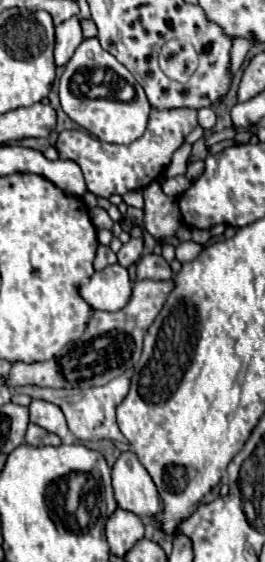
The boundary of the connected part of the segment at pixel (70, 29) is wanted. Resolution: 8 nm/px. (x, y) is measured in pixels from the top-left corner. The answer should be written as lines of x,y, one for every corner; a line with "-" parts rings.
72,16
72,20
64,20
64,24
56,26
56,66
64,66
72,58
72,52
80,46
82,38
84,36
78,16

